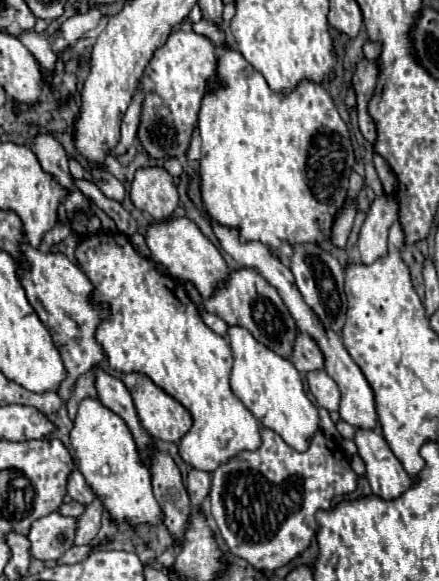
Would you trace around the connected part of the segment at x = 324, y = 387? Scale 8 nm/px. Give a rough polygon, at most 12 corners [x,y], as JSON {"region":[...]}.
{"region":[[326,371],[308,373],[318,405],[338,411],[340,389]]}

